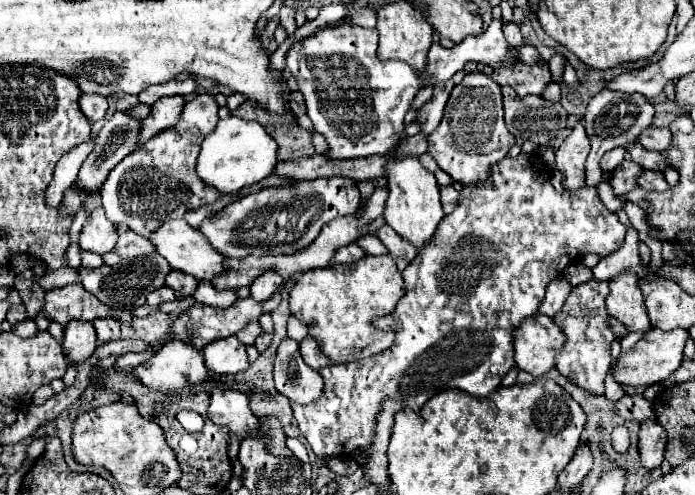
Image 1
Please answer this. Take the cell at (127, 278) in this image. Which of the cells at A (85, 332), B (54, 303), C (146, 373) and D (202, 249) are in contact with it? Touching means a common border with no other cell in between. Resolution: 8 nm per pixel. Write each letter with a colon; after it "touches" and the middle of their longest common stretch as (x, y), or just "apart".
A: apart
B: touches (95, 296)
C: apart
D: touches (165, 259)

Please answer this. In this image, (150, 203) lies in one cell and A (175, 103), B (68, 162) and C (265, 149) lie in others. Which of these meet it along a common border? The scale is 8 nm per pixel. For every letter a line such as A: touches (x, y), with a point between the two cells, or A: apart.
A: touches (166, 128)
B: apart
C: touches (196, 160)

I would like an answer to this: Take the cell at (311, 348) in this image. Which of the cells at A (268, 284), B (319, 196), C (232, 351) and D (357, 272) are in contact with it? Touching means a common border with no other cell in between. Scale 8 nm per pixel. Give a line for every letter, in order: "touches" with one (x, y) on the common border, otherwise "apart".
A: apart
B: apart
C: apart
D: touches (320, 348)

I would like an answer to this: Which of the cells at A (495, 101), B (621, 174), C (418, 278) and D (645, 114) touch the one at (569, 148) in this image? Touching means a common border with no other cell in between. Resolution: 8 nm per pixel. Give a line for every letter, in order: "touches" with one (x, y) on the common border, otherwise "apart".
A: apart
B: apart
C: touches (576, 190)
D: touches (587, 153)

